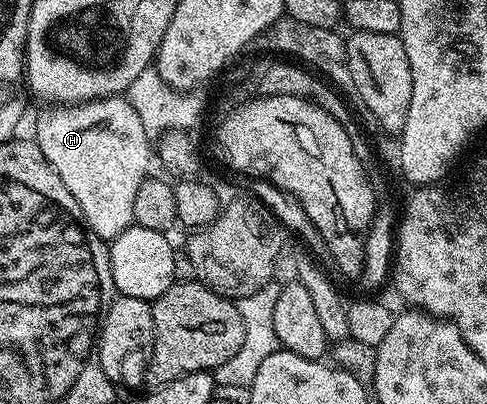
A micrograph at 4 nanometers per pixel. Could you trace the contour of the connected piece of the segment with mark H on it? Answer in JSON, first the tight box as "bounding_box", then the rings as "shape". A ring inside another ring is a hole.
{"bounding_box":[33,97,153,240],"shape":[[[126,97],[95,98],[91,102],[47,108],[35,122],[33,138],[38,142],[45,160],[54,168],[57,176],[61,176],[61,184],[65,184],[73,200],[77,200],[82,221],[94,237],[110,240],[133,225],[137,190],[149,177],[147,169],[151,166],[151,160],[153,164],[153,142],[147,138],[140,117]]]}

